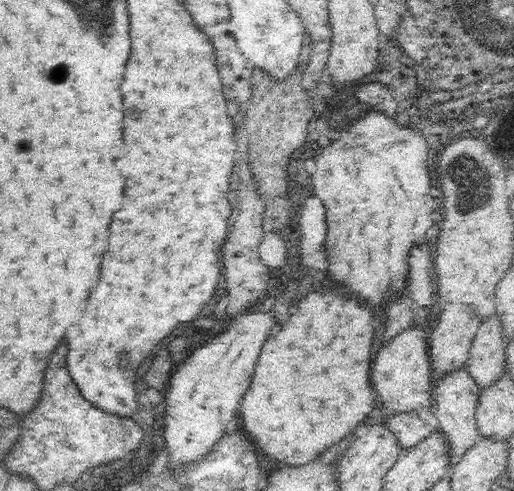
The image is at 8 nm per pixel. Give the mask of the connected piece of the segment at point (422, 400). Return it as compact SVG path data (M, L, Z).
M432 321L422 326L407 328L384 342L373 361L373 383L381 396L385 415L416 411L420 407L432 404L431 392L434 380L432 362L428 354L427 337Z

